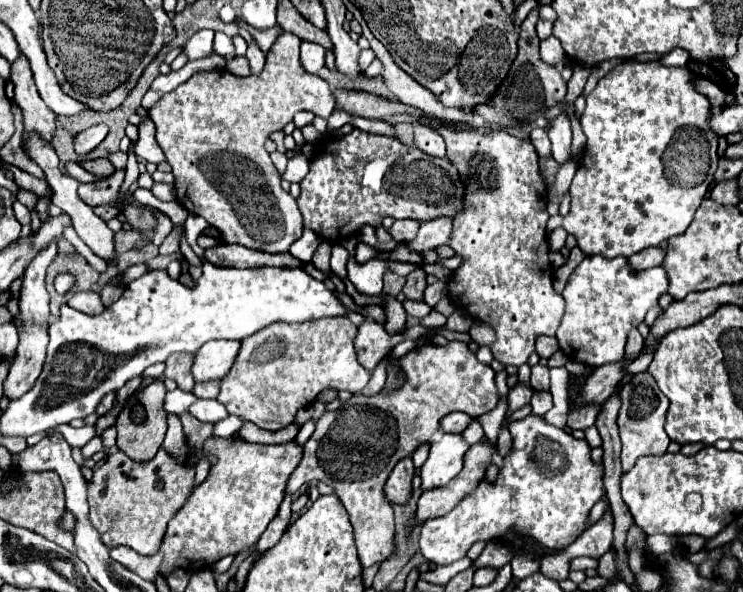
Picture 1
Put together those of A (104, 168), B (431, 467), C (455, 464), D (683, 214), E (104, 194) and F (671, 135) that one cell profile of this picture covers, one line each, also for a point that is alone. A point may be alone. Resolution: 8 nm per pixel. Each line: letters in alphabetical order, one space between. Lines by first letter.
A
B C
D F
E

